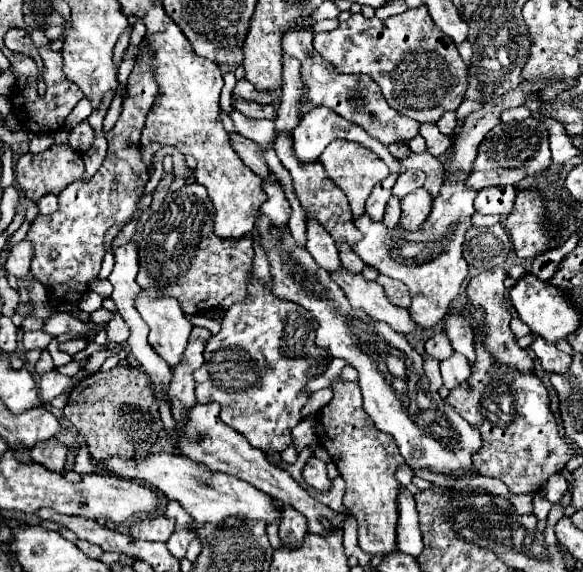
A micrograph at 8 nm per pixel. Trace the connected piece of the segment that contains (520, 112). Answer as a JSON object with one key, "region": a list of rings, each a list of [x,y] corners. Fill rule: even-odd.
{"region":[[[517,106],[517,108],[509,108],[509,110],[505,110],[505,112],[501,114],[501,122],[511,122],[511,120],[525,120],[525,118],[529,118],[529,116],[531,116],[529,108],[525,108],[525,106]]]}

